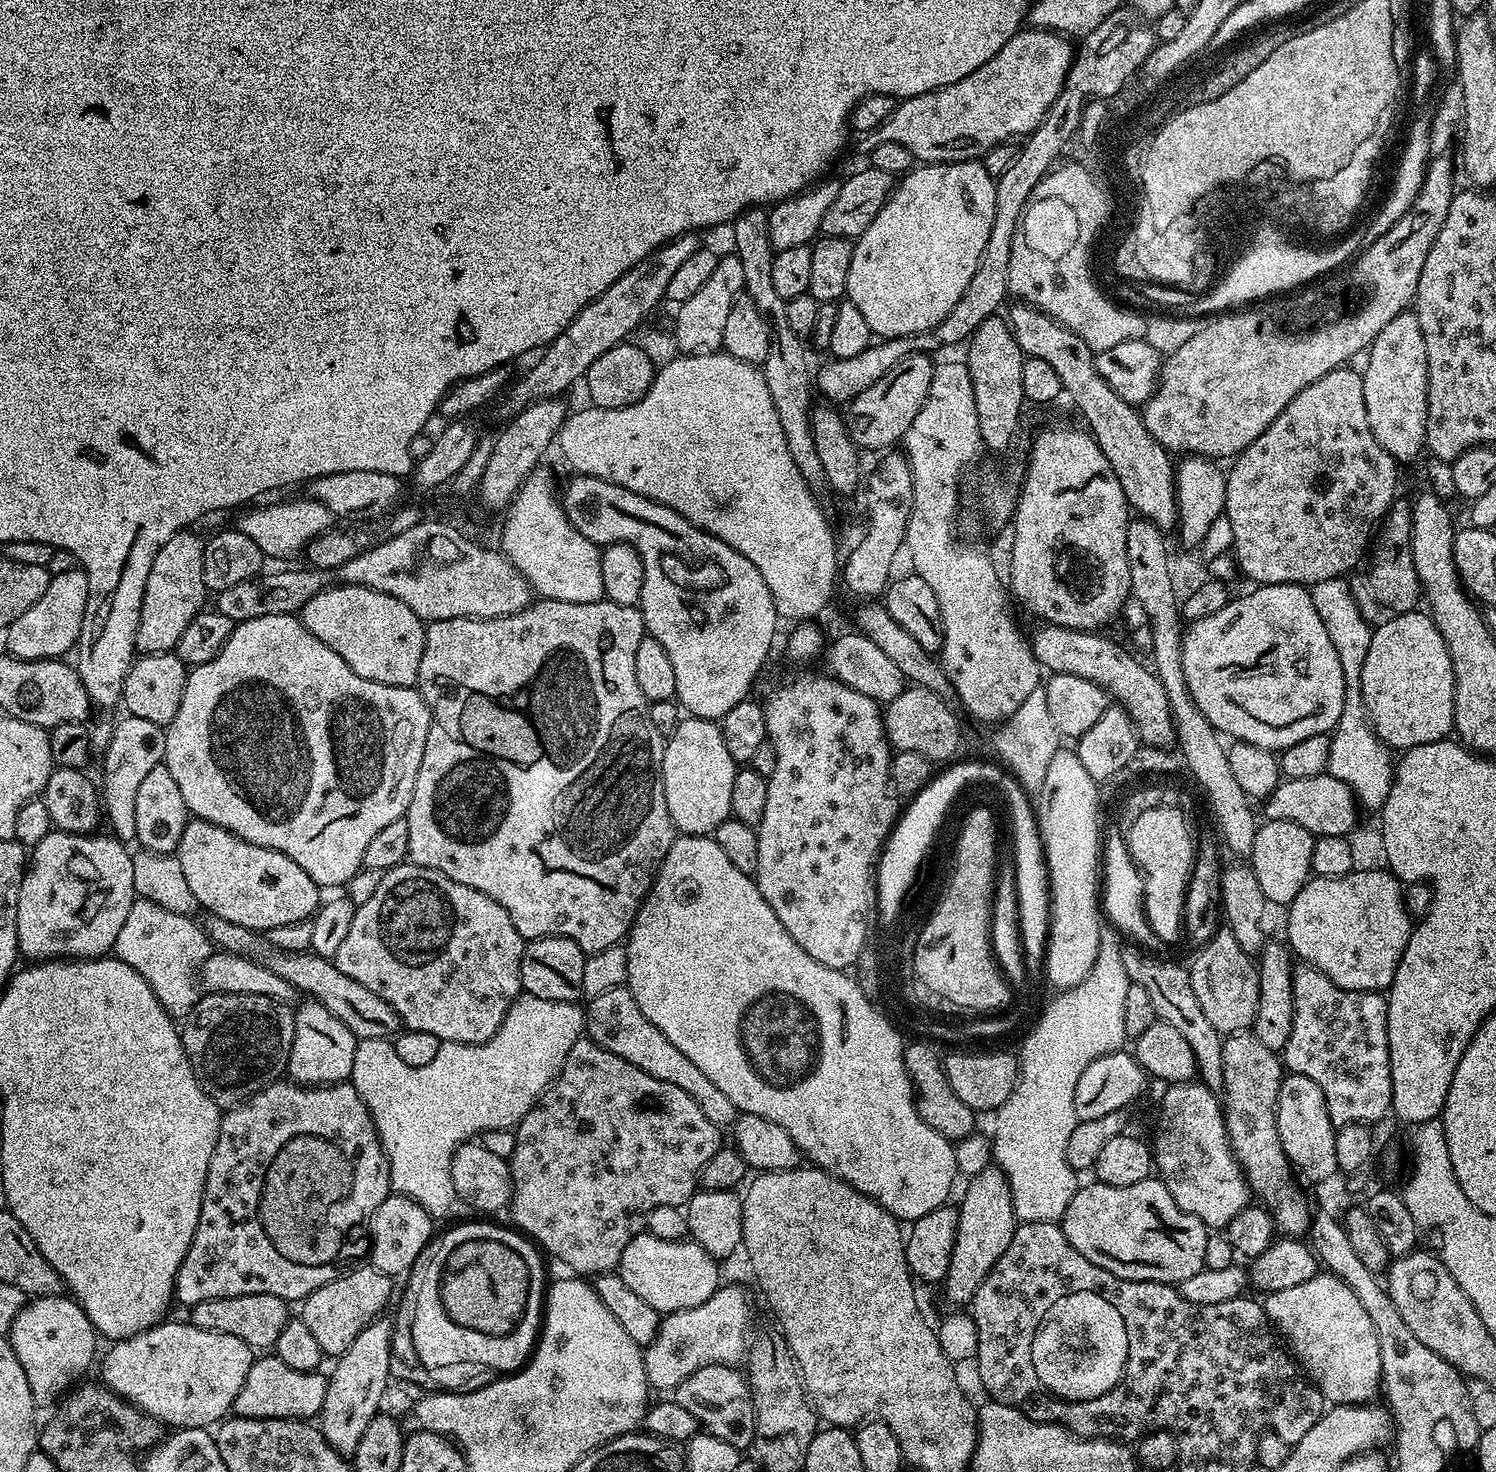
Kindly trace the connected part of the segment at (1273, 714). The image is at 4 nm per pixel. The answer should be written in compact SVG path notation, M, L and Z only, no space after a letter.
M1265 584L1251 589L1245 596L1229 599L1218 614L1210 614L1201 620L1193 620L1183 629L1180 646L1182 648L1182 674L1186 674L1186 686L1202 714L1216 727L1217 732L1241 744L1253 744L1269 750L1283 750L1294 746L1294 742L1302 742L1302 738L1310 738L1314 734L1331 733L1340 721L1344 709L1344 671L1342 662L1338 662L1338 650L1334 650L1334 642L1330 642L1330 634L1326 634L1326 626L1322 626L1322 618L1318 618L1318 610L1314 610L1312 593L1303 584Z

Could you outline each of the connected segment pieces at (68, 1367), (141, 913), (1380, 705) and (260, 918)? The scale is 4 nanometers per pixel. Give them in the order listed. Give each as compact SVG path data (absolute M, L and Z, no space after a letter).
M68 1294L29 1299L6 1335L18 1362L22 1362L22 1370L26 1370L26 1382L30 1382L30 1394L37 1406L55 1405L81 1379L79 1376L96 1356L96 1327Z
M138 898L130 906L130 914L126 914L126 922L122 922L122 930L118 930L116 939L115 959L126 962L126 966L134 966L134 970L146 978L150 990L154 990L154 998L162 1002L173 1018L188 1017L200 1000L200 967L214 951L214 945L203 927L194 921L192 916L174 914L174 910L158 906L158 902Z
M1427 611L1401 612L1388 619L1392 620L1375 625L1360 679L1364 710L1372 729L1376 731L1376 737L1392 750L1407 750L1445 739L1456 722L1456 679L1446 642Z
M189 819L182 830L180 845L174 855L182 862L182 874L186 874L186 882L194 894L197 905L205 913L226 918L226 922L238 922L238 926L246 926L253 930L267 930L286 926L294 922L309 919L322 904L322 889L313 882L310 874L298 866L286 854L278 850L270 850L262 846L254 846L234 833L228 832L222 826L214 826L205 820Z

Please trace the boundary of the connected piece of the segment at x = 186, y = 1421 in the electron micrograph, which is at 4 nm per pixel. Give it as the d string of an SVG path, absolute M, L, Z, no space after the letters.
M161 1322L136 1336L115 1341L104 1356L102 1383L135 1408L159 1420L161 1425L173 1424L171 1427L176 1430L219 1425L232 1412L234 1398L238 1398L238 1390L242 1390L242 1382L246 1382L246 1374L250 1374L254 1350L242 1342L242 1338L234 1338L234 1334L202 1330L190 1322L168 1323Z

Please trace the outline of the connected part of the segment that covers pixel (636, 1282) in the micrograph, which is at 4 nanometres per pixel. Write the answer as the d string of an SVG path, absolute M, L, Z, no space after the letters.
M641 1234L633 1238L626 1250L622 1250L618 1275L630 1290L634 1290L634 1294L639 1294L646 1303L654 1306L654 1310L667 1314L702 1306L702 1302L721 1287L720 1268L716 1259L706 1254L706 1250L691 1238L666 1242L662 1238Z

